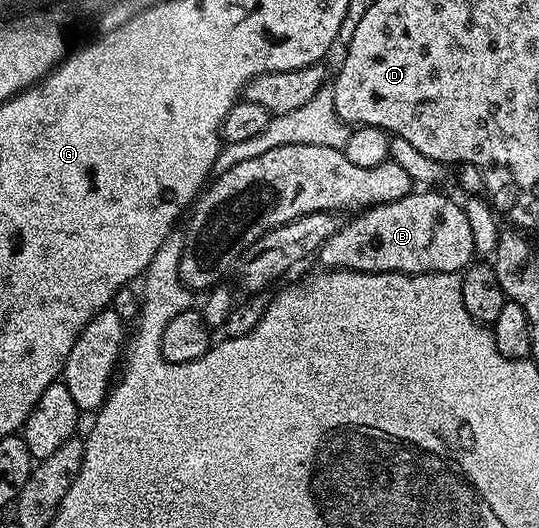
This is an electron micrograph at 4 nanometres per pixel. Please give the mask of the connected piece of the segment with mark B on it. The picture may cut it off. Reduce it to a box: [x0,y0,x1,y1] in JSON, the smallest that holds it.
[319,190,474,274]

